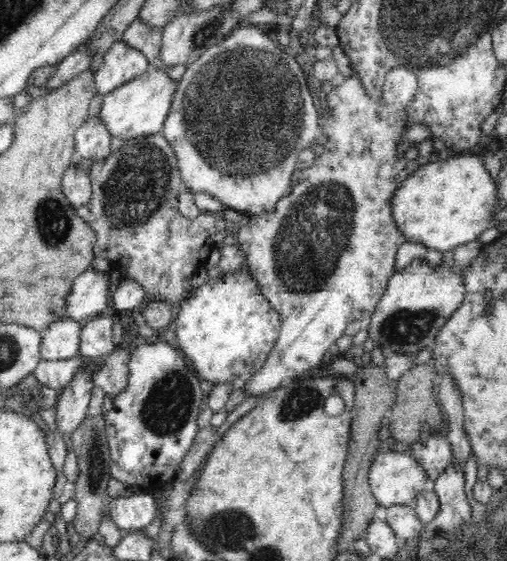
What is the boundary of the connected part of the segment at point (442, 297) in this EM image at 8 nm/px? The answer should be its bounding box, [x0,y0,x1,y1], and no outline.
[367,257,466,356]

